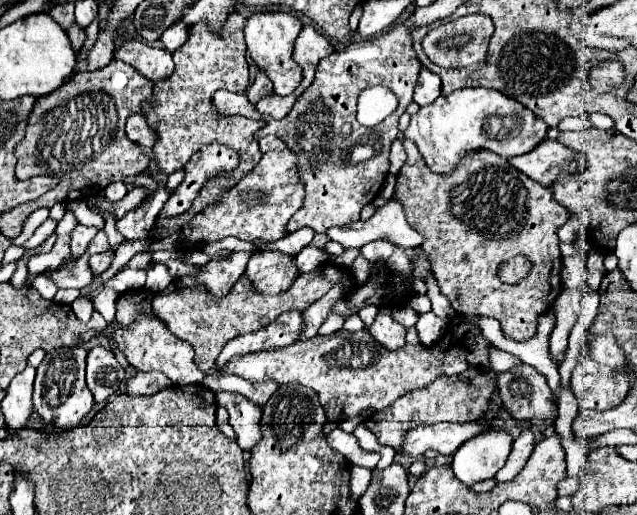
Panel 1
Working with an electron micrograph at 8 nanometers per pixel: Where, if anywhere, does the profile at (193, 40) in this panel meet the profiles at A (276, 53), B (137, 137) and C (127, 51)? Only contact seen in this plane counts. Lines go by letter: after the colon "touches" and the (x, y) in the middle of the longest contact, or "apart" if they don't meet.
A: touches (244, 37)
B: touches (151, 129)
C: touches (170, 73)

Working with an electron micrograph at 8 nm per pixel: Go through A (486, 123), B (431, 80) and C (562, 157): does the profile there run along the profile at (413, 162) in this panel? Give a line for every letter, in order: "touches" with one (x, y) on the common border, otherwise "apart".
A: touches (459, 160)
B: apart
C: touches (526, 175)

